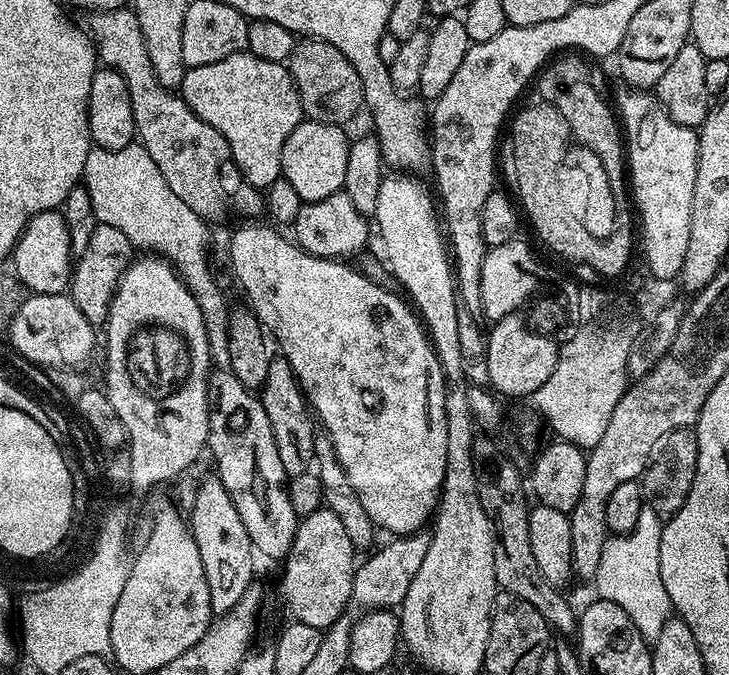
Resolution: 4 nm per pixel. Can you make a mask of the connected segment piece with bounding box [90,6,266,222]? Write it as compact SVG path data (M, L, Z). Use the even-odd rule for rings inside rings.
M131 7L98 12L91 18L90 35L96 45L99 63L126 78L130 102L134 106L138 143L150 158L154 158L170 190L174 190L174 194L178 194L178 198L182 198L182 202L186 202L186 206L190 206L190 210L205 222L224 220L228 211L244 216L240 218L263 217L266 209L261 189L244 180L230 154L226 138L222 138L210 122L202 122L202 118L190 110L183 96L158 82L154 66L150 66L150 54L146 54L146 42L142 42L138 18Z

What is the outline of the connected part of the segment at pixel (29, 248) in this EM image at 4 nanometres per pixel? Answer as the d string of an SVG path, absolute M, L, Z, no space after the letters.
M63 211L43 212L24 228L15 248L12 249L10 264L13 264L14 275L25 289L32 294L61 294L69 287L74 266L69 250L68 227L64 221Z

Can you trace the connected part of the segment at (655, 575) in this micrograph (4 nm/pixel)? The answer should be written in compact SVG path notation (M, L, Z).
M645 506L631 532L609 535L606 546L602 546L602 560L594 577L595 595L622 606L630 622L638 626L642 638L649 642L656 641L658 634L662 634L662 626L674 616L670 594L666 594L666 586L662 586L662 570L658 566L661 527L661 516Z

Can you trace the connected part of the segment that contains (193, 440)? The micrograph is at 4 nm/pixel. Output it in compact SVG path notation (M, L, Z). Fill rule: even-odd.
M140 254L129 264L122 274L116 292L110 302L108 319L102 325L102 348L104 344L104 384L102 391L110 398L110 406L122 418L122 426L126 433L126 447L130 454L130 470L132 471L131 487L140 492L148 492L175 476L180 476L205 451L208 442L208 377L214 365L210 354L210 342L206 338L206 322L202 318L202 310L194 298L194 294L184 285L184 280L173 265L162 256L155 254Z

